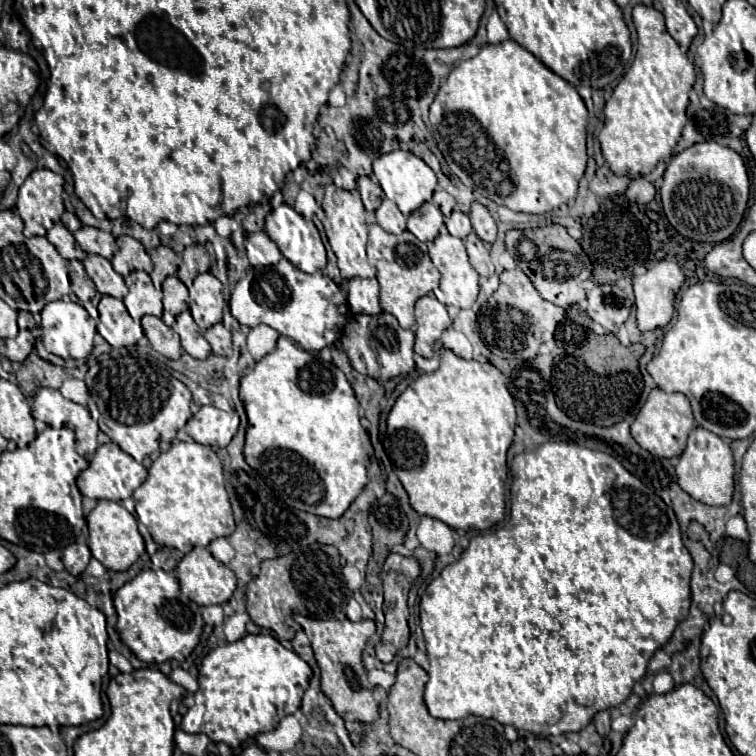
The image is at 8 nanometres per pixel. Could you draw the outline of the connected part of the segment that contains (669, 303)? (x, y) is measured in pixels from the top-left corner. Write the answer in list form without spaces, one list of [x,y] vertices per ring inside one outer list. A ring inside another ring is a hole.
[[[660,260],[644,276],[633,278],[640,332],[664,328],[674,314],[674,298],[684,284],[684,272],[672,260]]]

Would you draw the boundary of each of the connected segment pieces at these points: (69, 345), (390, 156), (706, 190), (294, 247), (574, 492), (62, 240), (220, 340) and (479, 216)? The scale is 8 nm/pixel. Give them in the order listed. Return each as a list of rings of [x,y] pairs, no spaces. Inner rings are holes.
[[[56,300],[44,306],[42,310],[42,342],[48,352],[68,360],[68,358],[86,358],[92,352],[94,336],[96,336],[96,322],[88,316],[84,306],[72,300]]]
[[[394,150],[394,152],[388,152],[380,158],[376,158],[374,176],[380,182],[386,198],[396,202],[396,206],[400,208],[400,212],[404,216],[408,216],[416,208],[420,208],[424,202],[428,202],[436,188],[436,174],[432,172],[432,168],[424,160],[414,156],[412,152],[404,152],[404,150]]]
[[[716,142],[690,146],[670,160],[660,196],[668,222],[684,238],[696,242],[722,242],[736,232],[748,206],[750,182],[744,160],[732,148]]]
[[[280,204],[278,208],[274,208],[266,216],[264,230],[272,238],[272,242],[276,242],[276,246],[280,248],[284,258],[290,260],[290,264],[296,266],[298,270],[302,270],[306,274],[314,274],[314,272],[318,272],[318,270],[322,270],[326,266],[326,250],[324,250],[322,238],[320,238],[318,230],[316,230],[314,222],[304,220],[292,206]]]
[[[546,442],[530,452],[516,454],[510,472],[512,510],[506,528],[474,536],[462,556],[454,564],[448,564],[428,584],[420,598],[420,628],[424,632],[426,652],[430,658],[430,678],[426,682],[424,702],[434,718],[444,720],[480,716],[538,736],[578,732],[594,718],[596,712],[620,706],[630,696],[634,684],[646,674],[652,654],[670,640],[676,626],[688,616],[692,558],[682,544],[680,526],[672,508],[606,452],[566,442]]]
[[[54,224],[54,226],[48,230],[46,238],[56,246],[56,250],[60,252],[60,256],[66,258],[66,260],[74,260],[74,258],[76,258],[76,260],[82,260],[82,258],[86,256],[86,254],[80,250],[80,246],[76,246],[76,240],[74,240],[72,232],[68,232],[64,224]]]
[[[214,324],[210,330],[206,330],[204,338],[210,342],[214,354],[232,356],[232,338],[230,338],[230,332],[222,324]]]
[[[474,202],[472,210],[470,210],[470,220],[472,220],[472,228],[480,236],[480,240],[484,240],[488,244],[492,244],[496,240],[496,222],[486,206],[482,206],[480,202]]]

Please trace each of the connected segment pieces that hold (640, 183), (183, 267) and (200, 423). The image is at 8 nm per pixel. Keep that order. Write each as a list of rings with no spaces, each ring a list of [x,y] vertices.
[[[634,178],[626,190],[626,196],[638,204],[648,204],[650,200],[654,200],[654,194],[656,194],[654,186],[644,178]]]
[[[192,244],[183,251],[183,262],[179,266],[176,276],[187,286],[193,284],[194,278],[210,269],[210,256],[200,244]]]
[[[202,406],[184,426],[186,434],[198,444],[212,446],[214,450],[226,448],[238,430],[238,414],[234,410],[224,412],[214,406]]]

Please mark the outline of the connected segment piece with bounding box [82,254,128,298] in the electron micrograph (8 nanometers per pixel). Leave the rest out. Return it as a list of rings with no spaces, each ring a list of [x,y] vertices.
[[[88,254],[82,260],[82,264],[100,294],[108,294],[114,298],[124,298],[128,294],[128,288],[126,288],[122,276],[114,272],[110,260],[106,260],[98,254]]]

